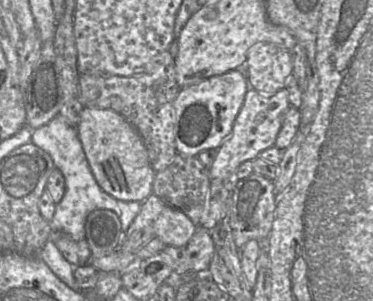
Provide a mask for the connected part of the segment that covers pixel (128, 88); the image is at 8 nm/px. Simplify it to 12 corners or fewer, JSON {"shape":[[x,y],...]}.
{"shape":[[169,50],[134,76],[80,74],[83,107],[141,136],[155,172],[176,156],[181,91]]}

